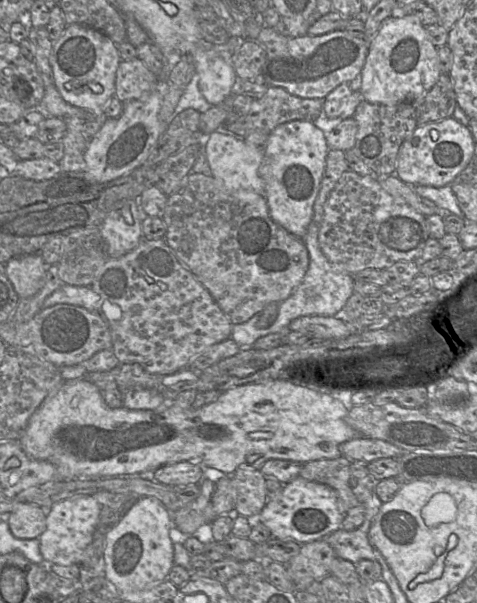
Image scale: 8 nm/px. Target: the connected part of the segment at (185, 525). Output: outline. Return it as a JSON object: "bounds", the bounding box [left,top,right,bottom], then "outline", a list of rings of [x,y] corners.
{"bounds":[173,478,214,536],"outline":[[[203,478],[200,483],[200,493],[198,497],[173,513],[173,520],[182,533],[191,536],[201,526],[211,525],[206,524],[204,509],[211,502],[214,491],[214,481]]]}

